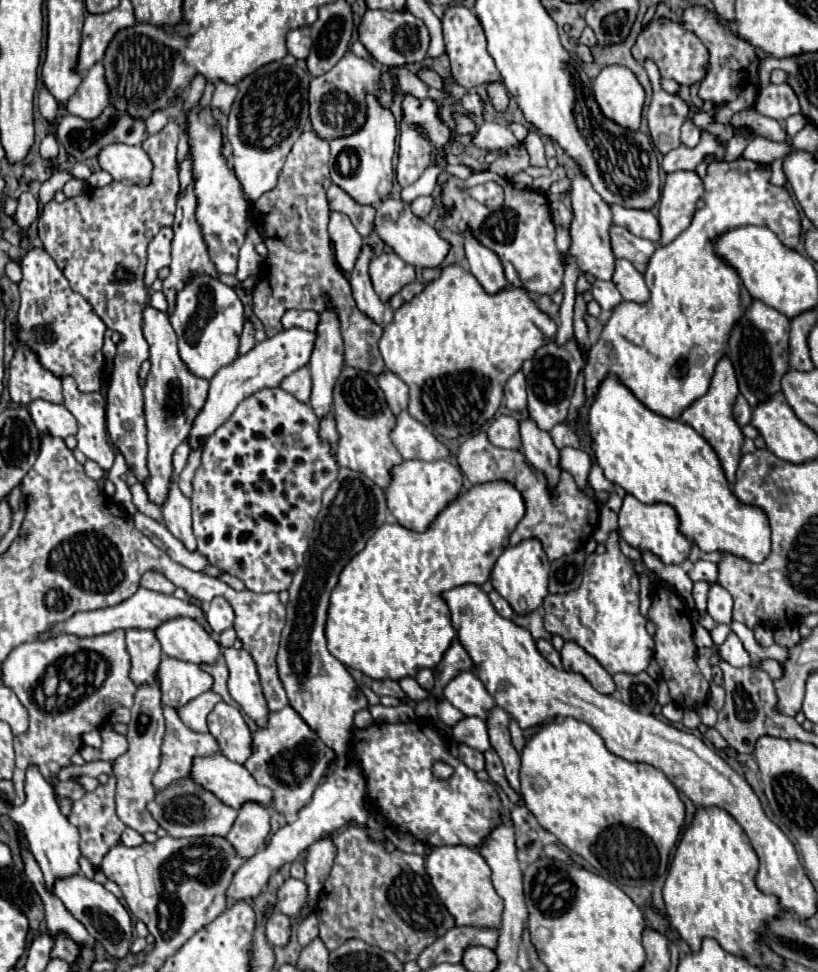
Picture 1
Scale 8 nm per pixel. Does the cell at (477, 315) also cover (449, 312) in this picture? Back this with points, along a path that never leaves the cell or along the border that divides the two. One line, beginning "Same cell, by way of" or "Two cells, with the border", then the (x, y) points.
Same cell, by way of (463, 317)

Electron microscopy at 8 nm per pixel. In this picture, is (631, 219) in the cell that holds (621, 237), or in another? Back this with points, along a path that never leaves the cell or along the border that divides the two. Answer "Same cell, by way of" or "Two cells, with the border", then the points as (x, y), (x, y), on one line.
Two cells, with the border (614, 225), (627, 228), (627, 230), (631, 231), (631, 234), (634, 234), (639, 238), (646, 238), (647, 240), (650, 240), (651, 242), (657, 244)

